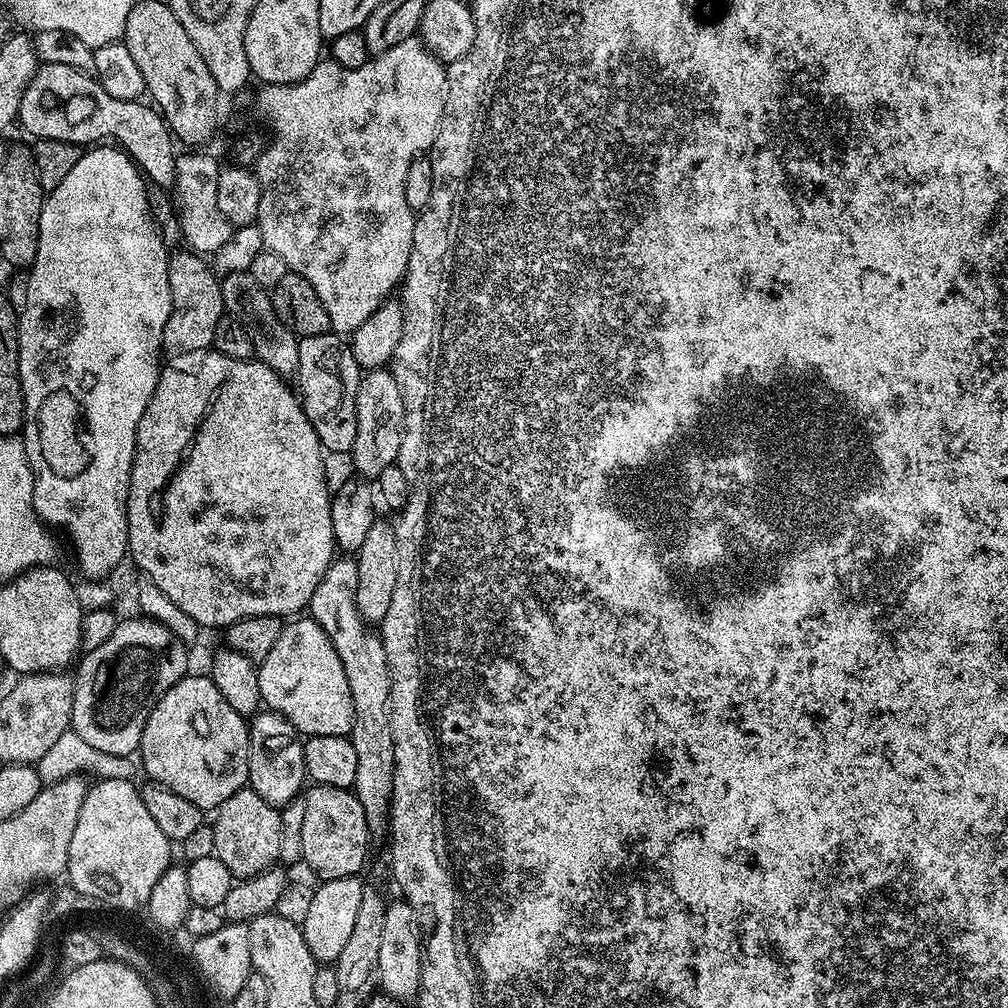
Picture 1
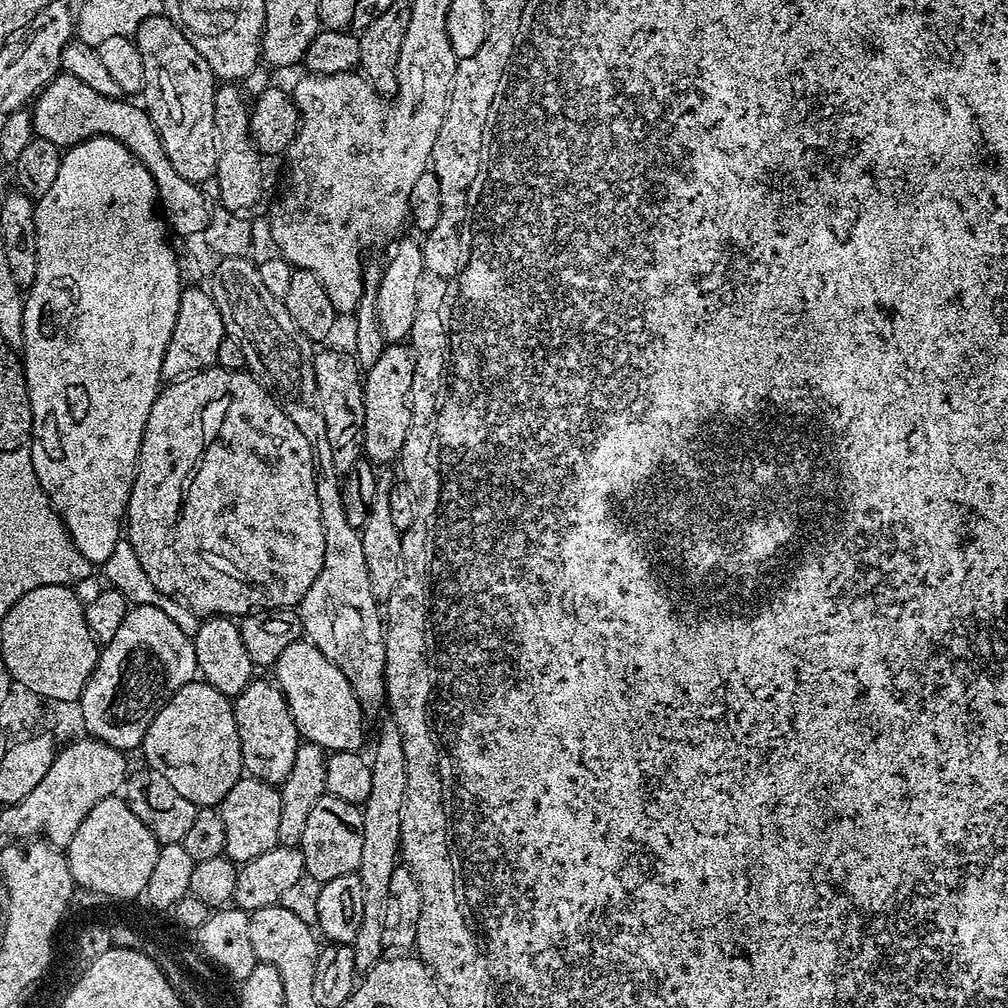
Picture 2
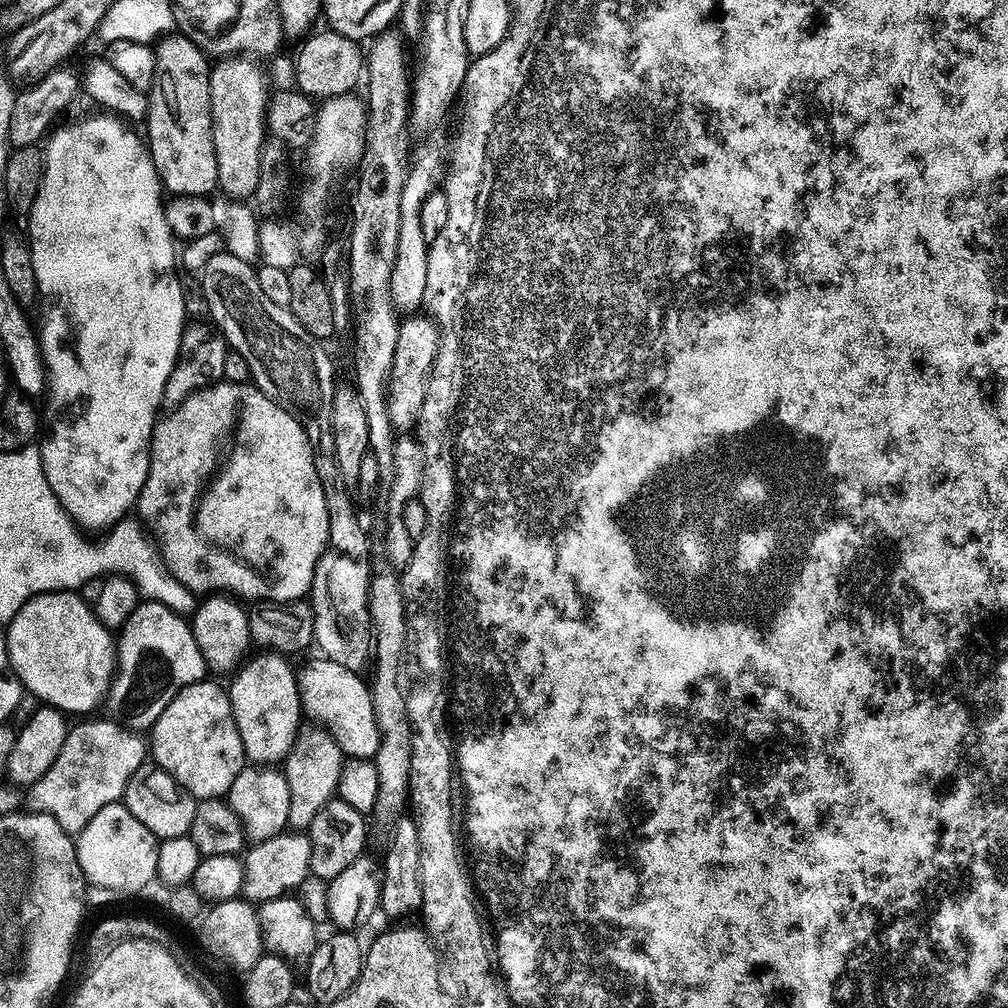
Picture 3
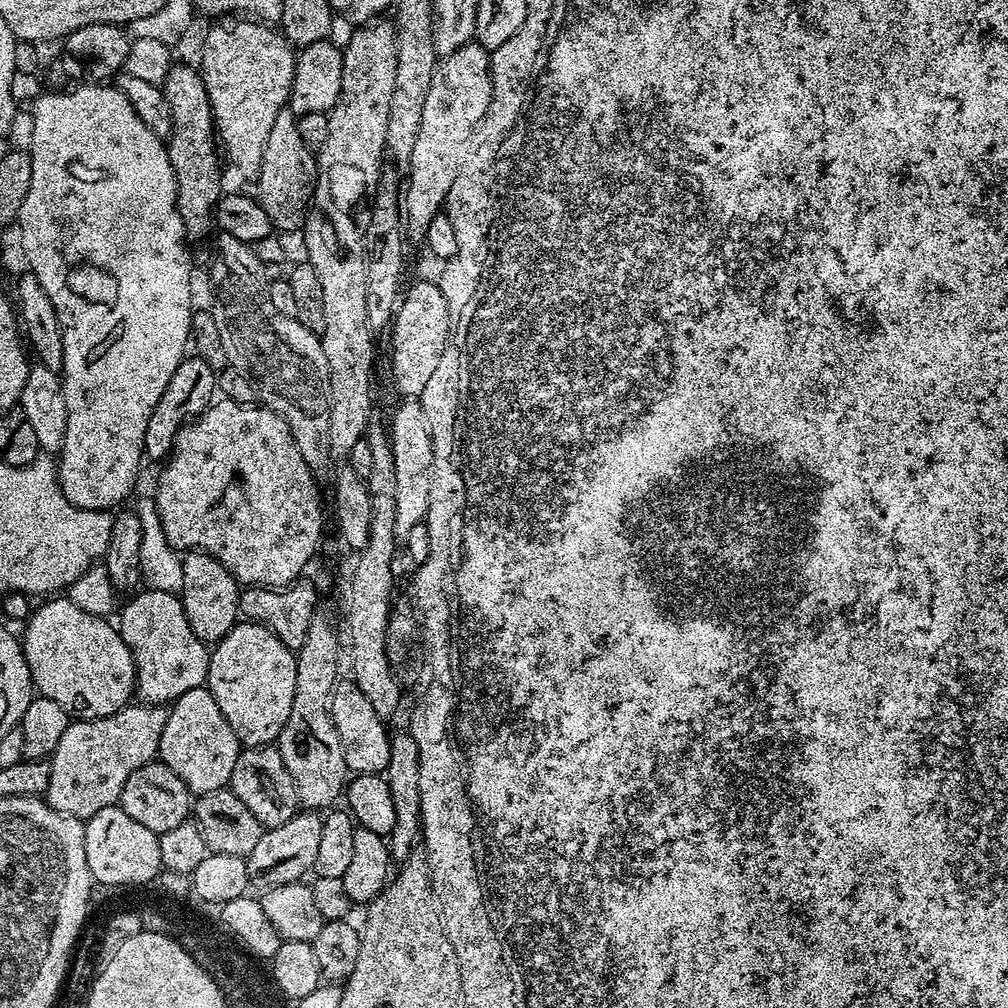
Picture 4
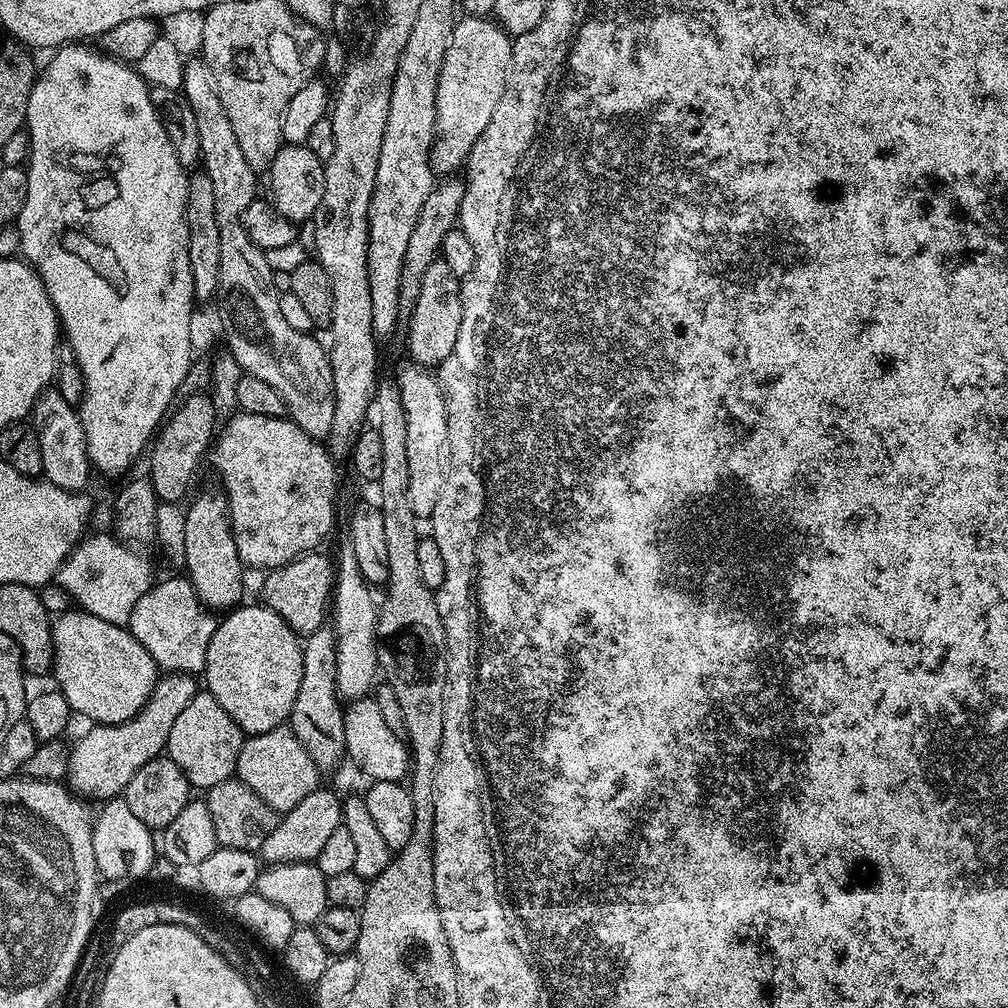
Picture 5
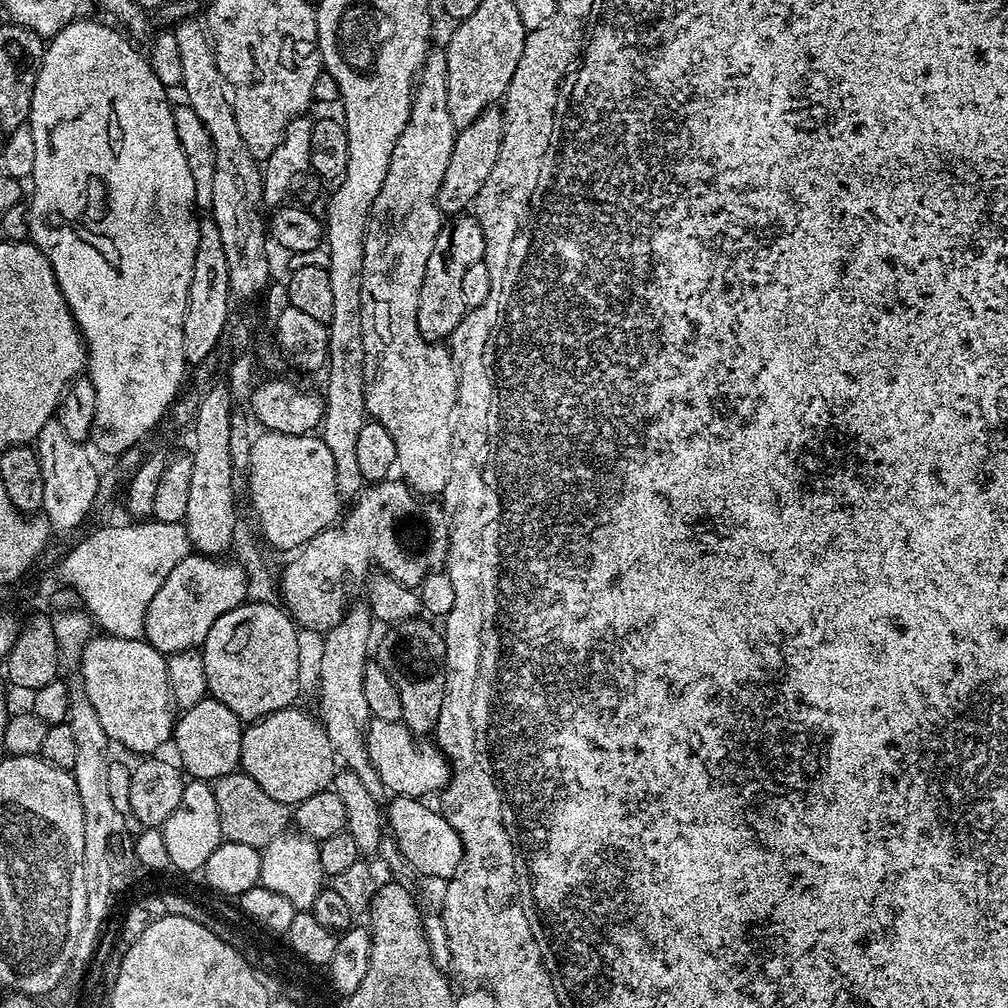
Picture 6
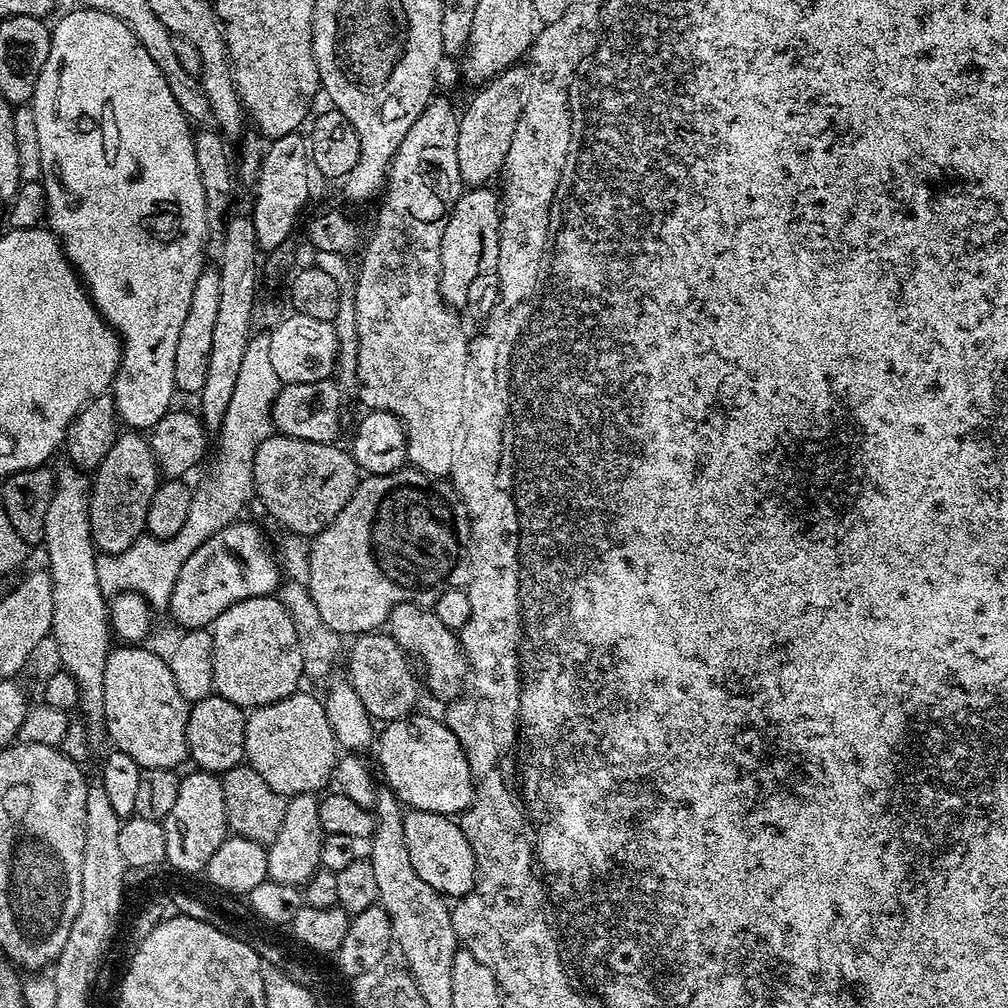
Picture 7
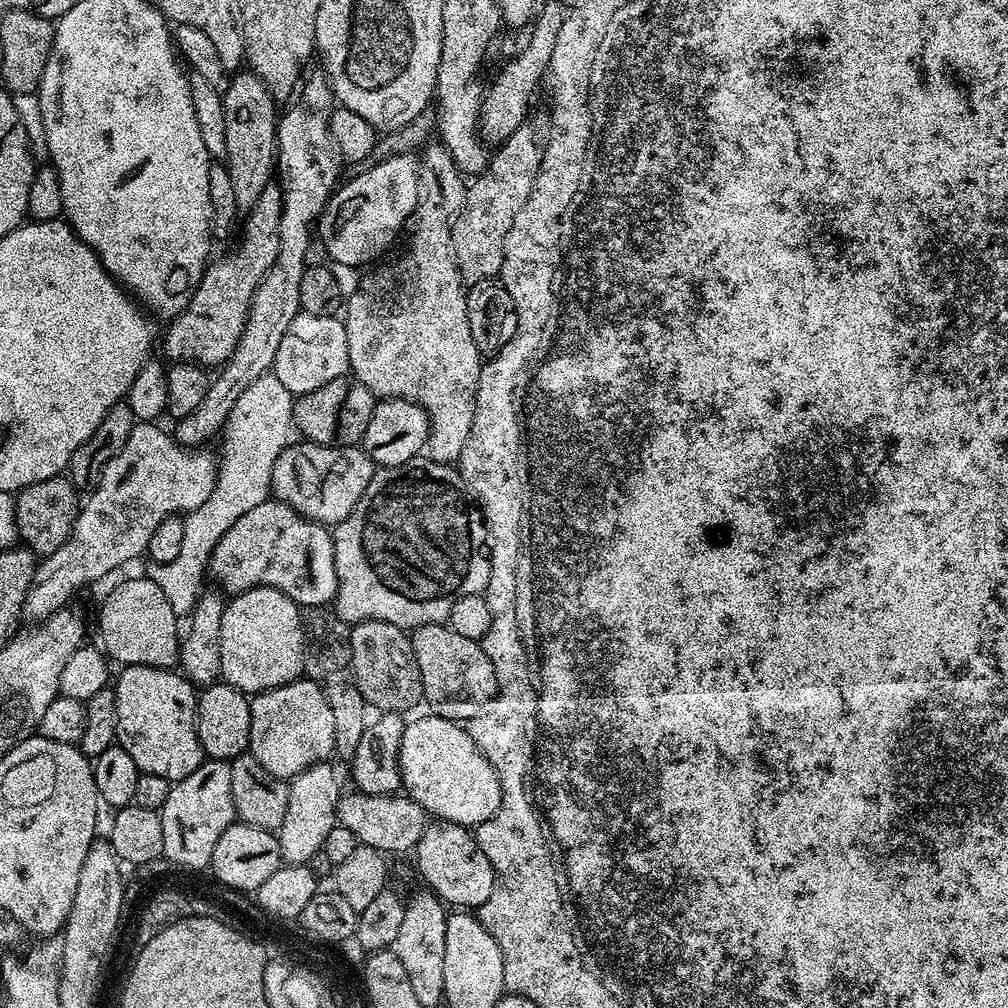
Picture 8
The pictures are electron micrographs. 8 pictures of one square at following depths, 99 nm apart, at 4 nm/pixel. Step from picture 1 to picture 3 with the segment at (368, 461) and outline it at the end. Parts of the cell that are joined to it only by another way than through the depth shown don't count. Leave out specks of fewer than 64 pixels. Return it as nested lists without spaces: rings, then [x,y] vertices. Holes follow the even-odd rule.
[[[412,314],[401,319],[398,330],[398,347],[394,349],[394,366],[388,375],[388,409],[390,422],[397,430],[415,429],[420,418],[422,402],[426,402],[428,377],[436,361],[436,346],[440,343],[440,330],[431,315]]]

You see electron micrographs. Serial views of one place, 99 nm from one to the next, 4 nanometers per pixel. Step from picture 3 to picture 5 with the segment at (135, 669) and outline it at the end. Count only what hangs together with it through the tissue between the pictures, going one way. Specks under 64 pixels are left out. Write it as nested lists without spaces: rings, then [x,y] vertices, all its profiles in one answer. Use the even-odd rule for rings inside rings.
[[[183,575],[169,580],[157,579],[148,592],[138,599],[129,616],[127,629],[154,658],[157,669],[169,672],[200,674],[204,671],[206,650],[218,620],[205,606],[194,586]]]

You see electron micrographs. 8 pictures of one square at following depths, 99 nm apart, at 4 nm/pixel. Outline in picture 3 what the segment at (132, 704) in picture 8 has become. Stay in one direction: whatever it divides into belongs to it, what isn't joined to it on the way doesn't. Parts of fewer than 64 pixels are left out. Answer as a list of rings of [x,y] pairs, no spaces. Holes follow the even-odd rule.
[[[75,591],[70,592],[40,592],[34,598],[30,598],[22,606],[22,610],[18,610],[18,614],[14,614],[14,618],[7,621],[6,635],[8,637],[8,665],[12,667],[12,673],[20,679],[21,685],[29,693],[32,692],[47,707],[58,708],[65,714],[73,714],[72,712],[84,712],[80,714],[92,714],[99,704],[105,703],[109,689],[112,687],[112,678],[116,675],[116,646],[117,641],[114,639],[113,633],[106,626],[102,626],[98,622],[95,611],[90,607],[87,600],[84,600],[80,594]]]

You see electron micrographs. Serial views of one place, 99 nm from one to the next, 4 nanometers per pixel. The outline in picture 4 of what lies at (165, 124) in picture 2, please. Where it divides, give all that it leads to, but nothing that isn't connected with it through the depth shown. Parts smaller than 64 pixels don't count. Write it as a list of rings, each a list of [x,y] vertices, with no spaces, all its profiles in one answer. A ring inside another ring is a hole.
[[[180,62],[173,63],[162,87],[172,119],[172,134],[167,137],[166,147],[176,179],[176,213],[182,218],[184,235],[189,241],[204,240],[208,236],[208,231],[214,228],[216,202],[222,195],[222,156],[218,151],[216,121],[212,118],[210,98],[199,71],[193,65],[191,68],[190,65]]]

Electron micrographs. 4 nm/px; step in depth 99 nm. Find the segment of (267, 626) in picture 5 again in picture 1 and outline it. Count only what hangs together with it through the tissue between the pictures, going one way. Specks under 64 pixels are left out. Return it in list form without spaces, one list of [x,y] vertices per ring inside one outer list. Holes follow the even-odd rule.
[[[271,710],[257,712],[251,717],[248,726],[247,787],[253,788],[266,802],[283,806],[297,799],[305,784],[304,745],[301,737],[285,716]]]

